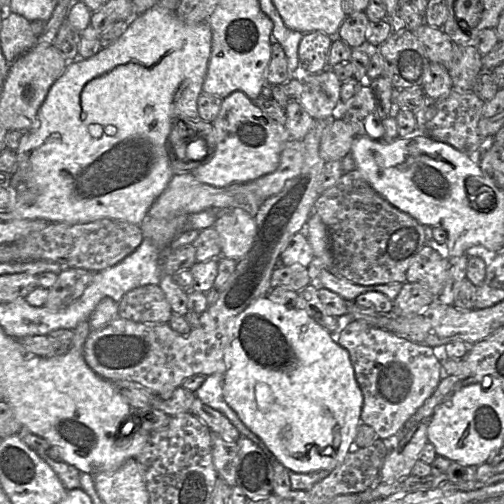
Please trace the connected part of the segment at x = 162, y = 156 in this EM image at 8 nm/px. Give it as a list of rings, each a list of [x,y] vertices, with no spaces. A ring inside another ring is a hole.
[[[159,3],[130,21],[127,30],[113,44],[102,48],[96,55],[87,59],[74,59],[67,62],[63,73],[50,87],[38,110],[39,127],[26,132],[18,148],[17,167],[10,176],[7,187],[9,203],[6,210],[25,219],[42,219],[57,223],[85,223],[101,219],[117,219],[141,226],[154,201],[165,191],[174,175],[169,159],[169,135],[182,119],[201,119],[197,100],[203,92],[203,82],[207,73],[211,54],[212,31],[206,21],[197,24],[183,22],[176,12],[169,11]]]

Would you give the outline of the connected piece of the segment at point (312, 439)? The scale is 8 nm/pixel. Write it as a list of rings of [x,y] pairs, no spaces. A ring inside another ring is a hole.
[[[268,295],[256,299],[236,318],[225,364],[224,400],[290,472],[333,471],[354,447],[367,447],[378,438],[371,426],[361,423],[363,395],[348,351],[302,309],[288,308]]]

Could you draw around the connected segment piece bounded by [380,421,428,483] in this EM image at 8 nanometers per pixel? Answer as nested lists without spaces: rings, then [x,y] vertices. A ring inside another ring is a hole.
[[[428,421],[416,424],[410,430],[401,430],[393,439],[393,444],[380,470],[380,481],[392,483],[412,474],[412,468],[419,460],[427,438]]]

